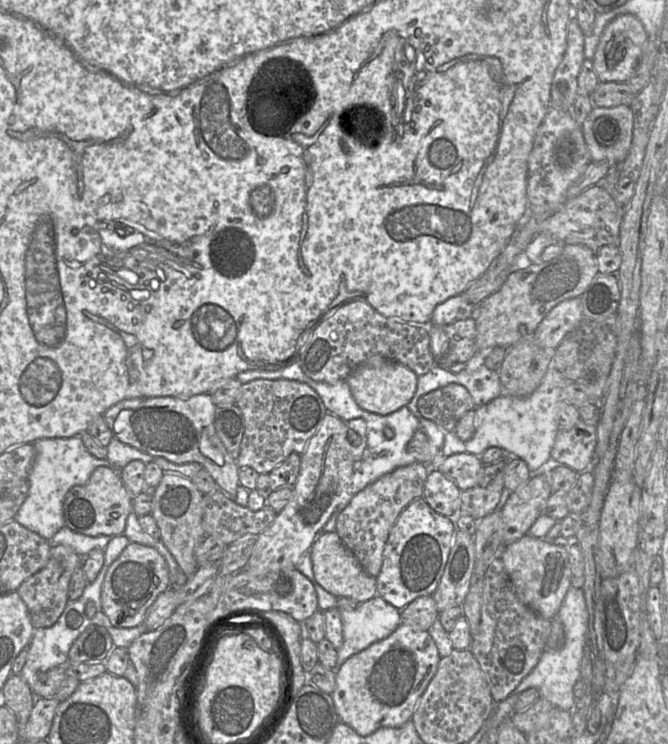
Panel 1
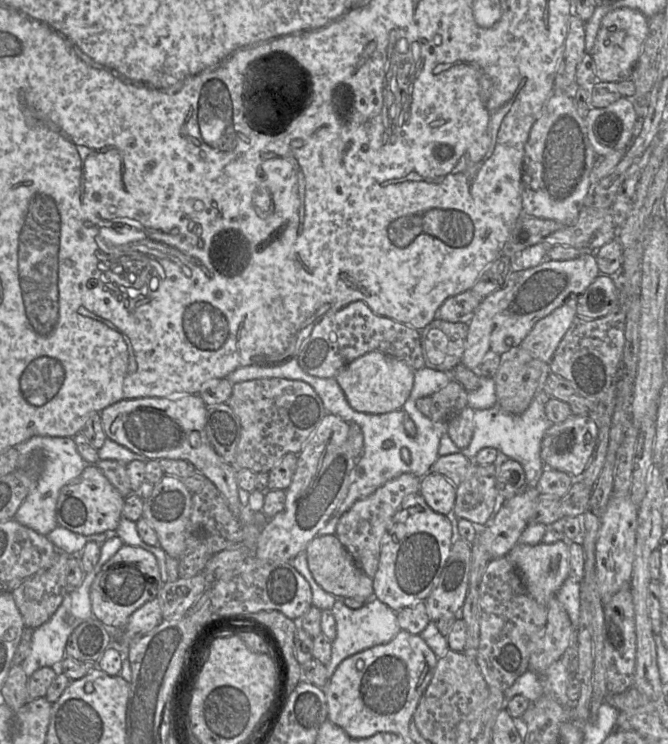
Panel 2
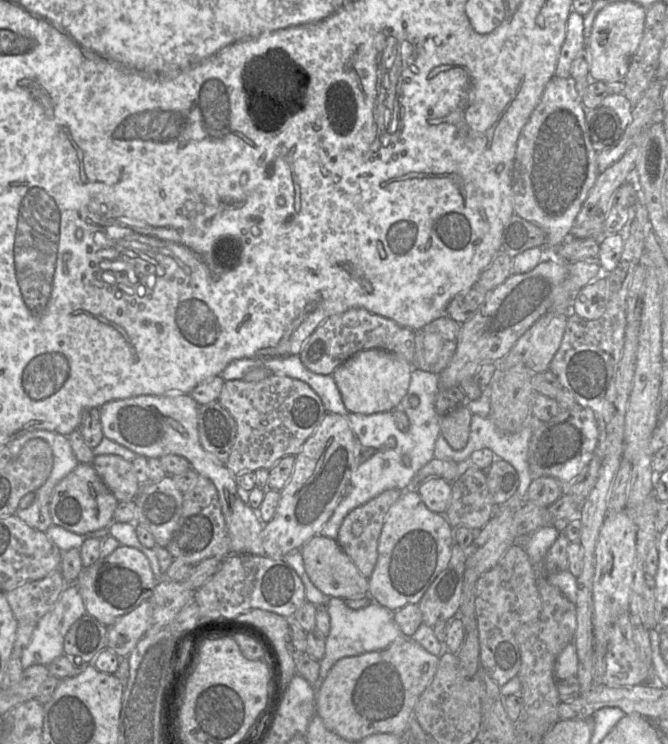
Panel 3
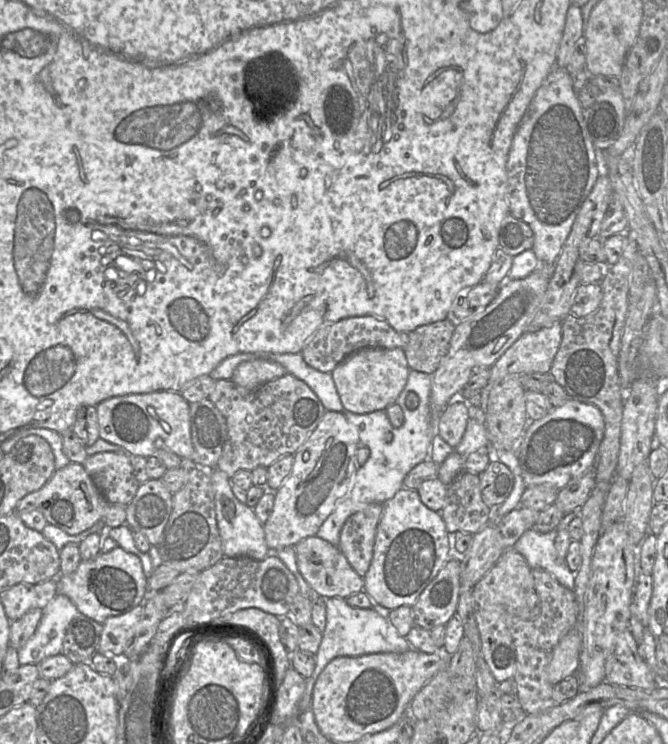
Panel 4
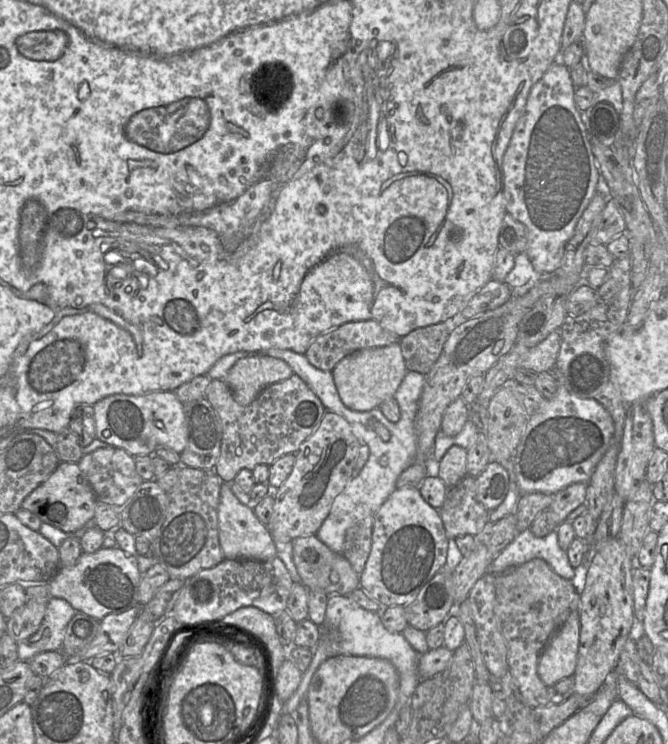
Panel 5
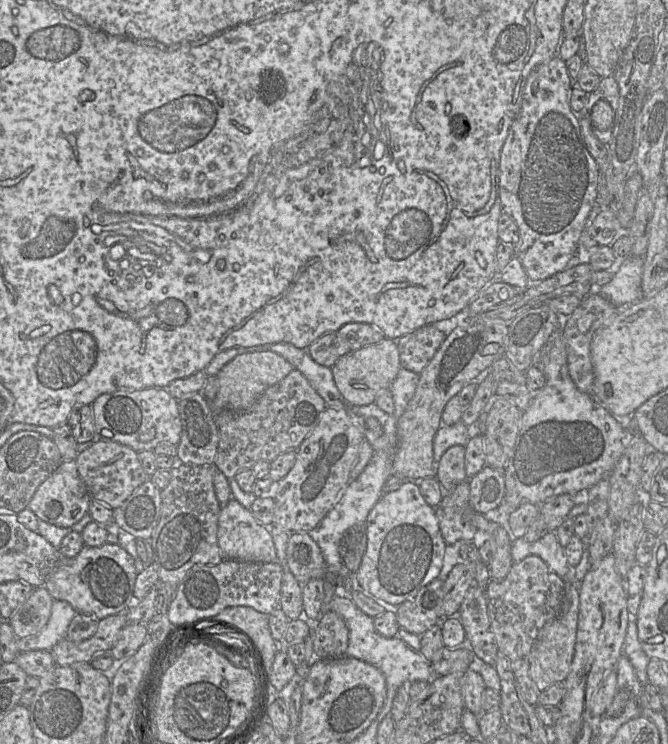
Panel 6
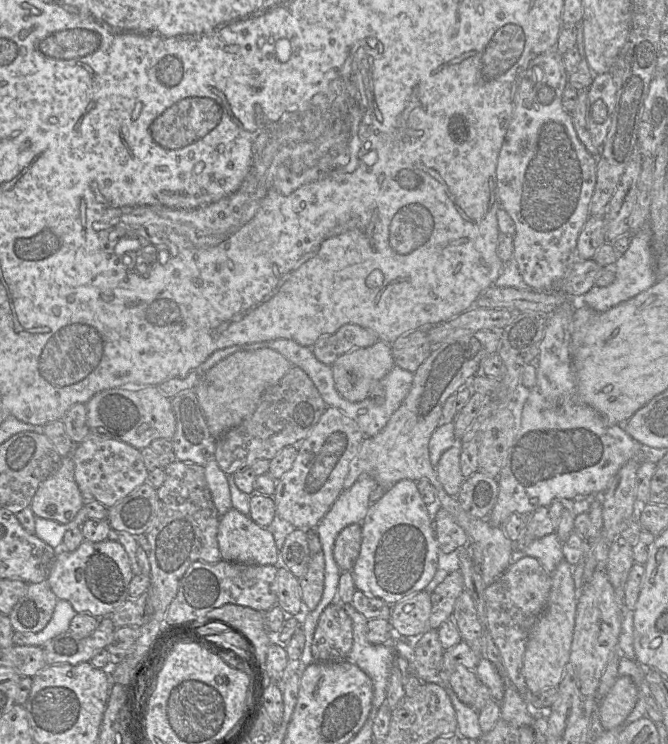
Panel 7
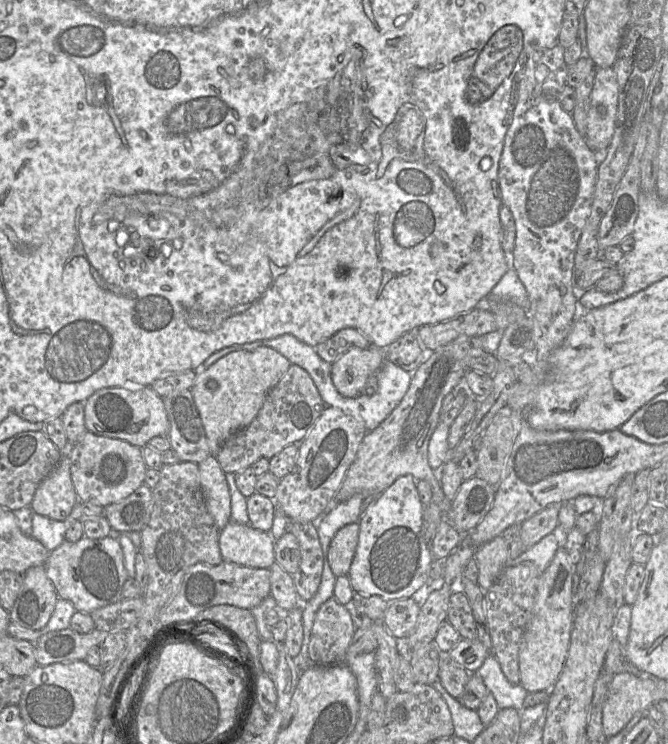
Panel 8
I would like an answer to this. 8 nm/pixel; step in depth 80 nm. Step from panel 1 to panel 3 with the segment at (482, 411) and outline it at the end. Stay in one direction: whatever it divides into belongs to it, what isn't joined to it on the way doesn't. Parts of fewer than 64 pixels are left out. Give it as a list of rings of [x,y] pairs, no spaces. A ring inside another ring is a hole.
[[[472,414],[470,423],[470,434],[466,446],[460,450],[454,450],[448,444],[446,439],[440,434],[435,442],[434,458],[441,460],[452,460],[460,465],[470,465],[469,460],[473,452],[483,448],[490,449],[497,459],[502,459],[510,463],[517,471],[519,476],[519,486],[516,493],[503,505],[509,507],[519,507],[524,501],[528,491],[528,488],[533,480],[528,464],[528,450],[531,437],[534,430],[537,428],[539,421],[532,415],[527,423],[517,432],[511,434],[505,434],[501,432],[490,417],[481,417],[478,414]]]

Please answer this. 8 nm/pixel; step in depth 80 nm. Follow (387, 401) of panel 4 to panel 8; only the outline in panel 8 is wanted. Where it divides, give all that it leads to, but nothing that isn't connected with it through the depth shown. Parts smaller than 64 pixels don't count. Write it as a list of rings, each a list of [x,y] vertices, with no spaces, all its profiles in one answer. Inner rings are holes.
[[[375,346],[350,349],[332,363],[332,382],[342,396],[357,397],[364,394],[368,377],[377,374],[385,360],[384,350]]]

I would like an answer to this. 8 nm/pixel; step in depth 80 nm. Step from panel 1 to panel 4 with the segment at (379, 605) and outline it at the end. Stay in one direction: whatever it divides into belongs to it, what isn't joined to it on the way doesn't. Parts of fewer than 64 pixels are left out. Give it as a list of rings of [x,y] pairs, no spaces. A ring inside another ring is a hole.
[[[343,598],[326,599],[326,626],[316,657],[313,674],[306,679],[306,689],[299,704],[299,712],[311,707],[312,691],[321,672],[333,659],[341,656],[357,657],[373,653],[403,653],[411,648],[393,624],[373,608],[362,609],[350,606]]]

